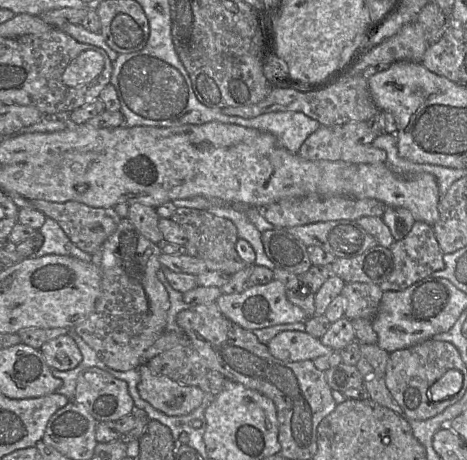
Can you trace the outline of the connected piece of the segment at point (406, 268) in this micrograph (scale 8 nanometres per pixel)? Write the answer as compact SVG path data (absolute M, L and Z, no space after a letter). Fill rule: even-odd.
M415 221L410 232L403 239L394 241L390 249L393 254L394 268L388 278L379 285L383 292L403 291L445 267L444 253L440 249L433 226L423 221Z

